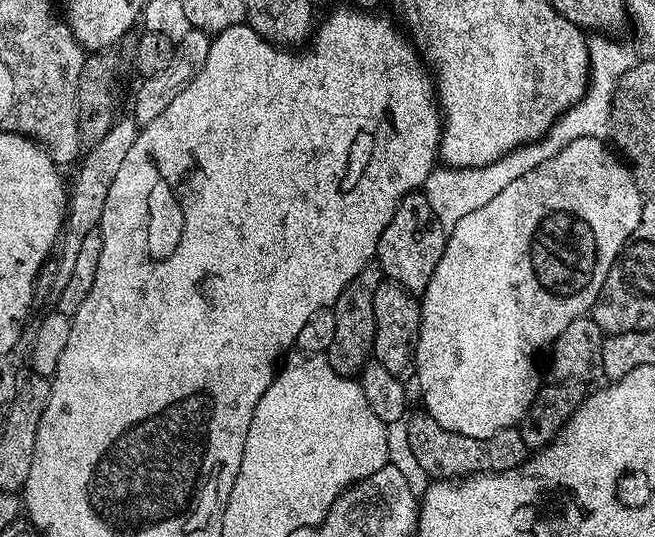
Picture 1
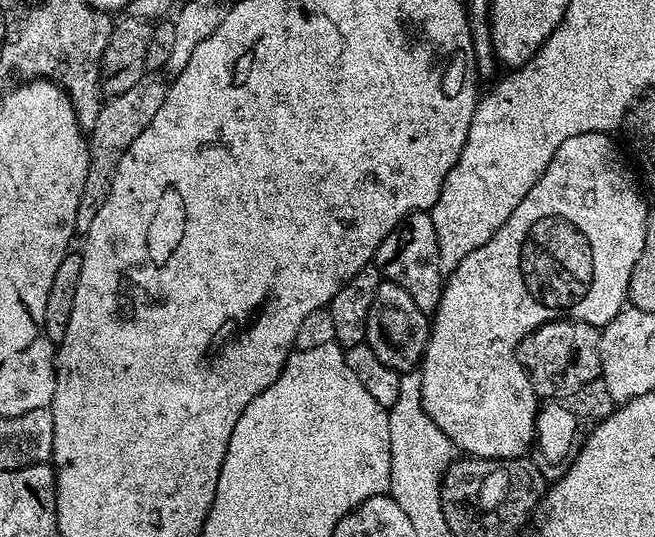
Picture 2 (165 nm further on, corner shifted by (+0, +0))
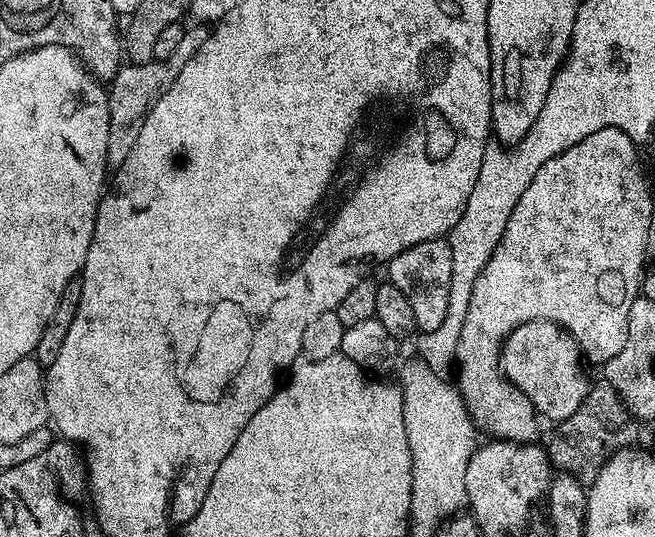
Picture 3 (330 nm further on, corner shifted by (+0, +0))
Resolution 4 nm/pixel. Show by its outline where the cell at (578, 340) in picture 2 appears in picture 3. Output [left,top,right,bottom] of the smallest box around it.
[500,320,590,422]

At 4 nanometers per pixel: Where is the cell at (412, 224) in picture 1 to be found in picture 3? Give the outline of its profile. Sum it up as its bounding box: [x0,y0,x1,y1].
[386,239,450,332]

